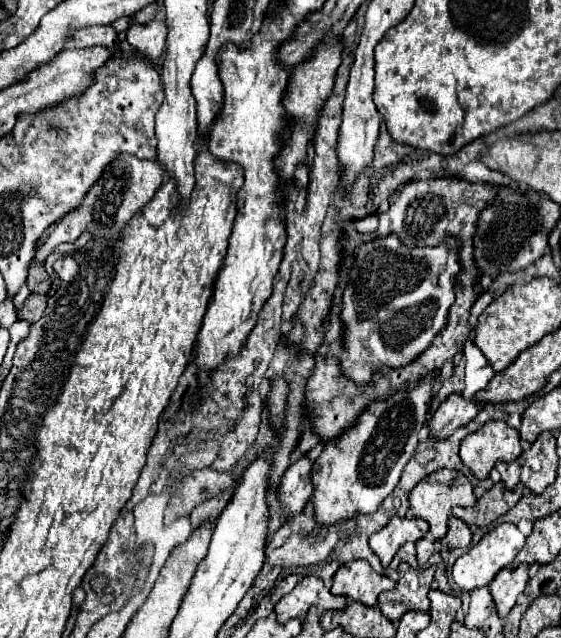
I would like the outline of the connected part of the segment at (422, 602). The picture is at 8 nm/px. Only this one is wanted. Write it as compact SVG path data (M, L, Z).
M400 563L400 578L392 591L378 595L378 607L384 617L398 621L406 611L428 611L428 591L434 581L434 567L425 570L414 570L408 563Z

